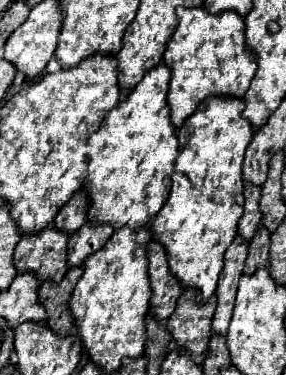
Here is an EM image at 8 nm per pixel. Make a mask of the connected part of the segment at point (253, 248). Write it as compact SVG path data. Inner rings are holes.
M261 226L253 240L249 242L249 258L245 262L245 270L243 274L253 274L257 268L265 268L267 260L269 260L269 232L265 230L265 226Z

